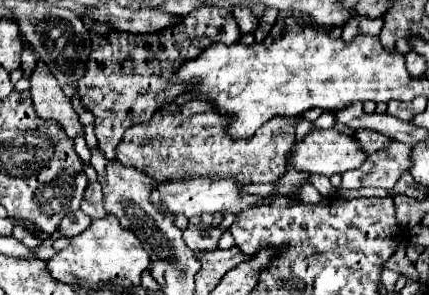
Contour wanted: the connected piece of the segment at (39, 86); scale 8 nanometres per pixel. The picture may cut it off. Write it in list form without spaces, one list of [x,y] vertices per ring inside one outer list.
[[[39,63],[35,67],[29,93],[33,99],[33,107],[41,119],[57,121],[71,139],[85,135],[85,129],[79,121],[77,111],[71,105],[71,99],[63,93],[55,75],[45,63]]]

